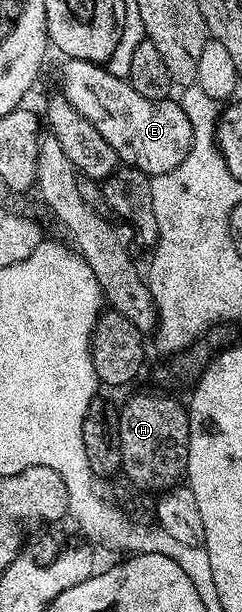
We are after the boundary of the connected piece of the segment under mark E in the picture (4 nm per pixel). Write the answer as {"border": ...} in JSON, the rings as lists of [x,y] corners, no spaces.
{"border":[[[66,59],[63,67],[59,69],[58,75],[62,78],[61,94],[73,105],[84,118],[112,145],[114,152],[118,154],[119,160],[127,167],[137,167],[151,177],[168,173],[176,169],[185,159],[185,155],[192,145],[192,126],[188,117],[185,116],[181,102],[173,98],[162,99],[159,103],[148,101],[148,97],[140,97],[136,89],[126,79],[116,77],[112,72],[106,70],[105,66],[79,59]]]}

